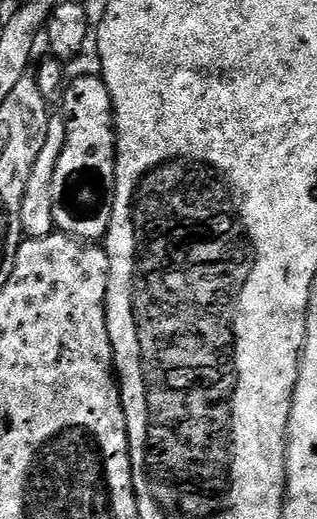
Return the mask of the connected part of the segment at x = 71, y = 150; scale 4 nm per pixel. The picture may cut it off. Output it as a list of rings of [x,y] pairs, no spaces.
[[[99,74],[80,75],[69,82],[62,96],[66,145],[50,184],[53,228],[61,235],[81,241],[100,241],[107,236],[116,188],[116,118],[110,89]]]

